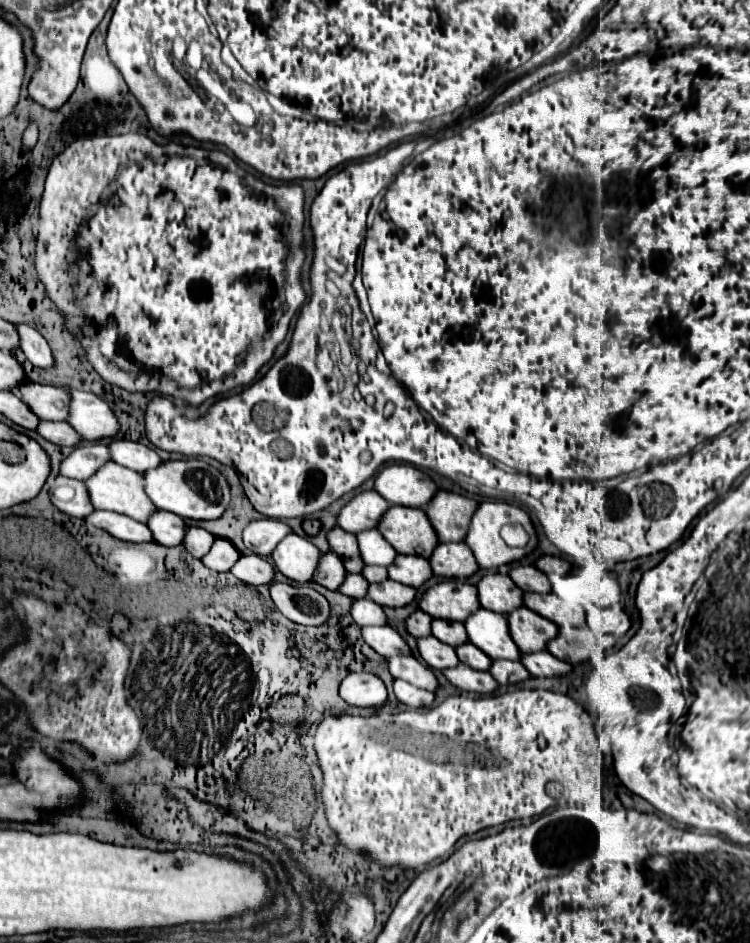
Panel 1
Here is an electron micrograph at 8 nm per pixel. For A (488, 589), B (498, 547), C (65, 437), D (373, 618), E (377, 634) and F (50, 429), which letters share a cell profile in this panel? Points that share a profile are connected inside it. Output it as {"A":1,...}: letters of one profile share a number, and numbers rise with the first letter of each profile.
{"A":1,"B":2,"C":3,"D":4,"E":5,"F":3}

